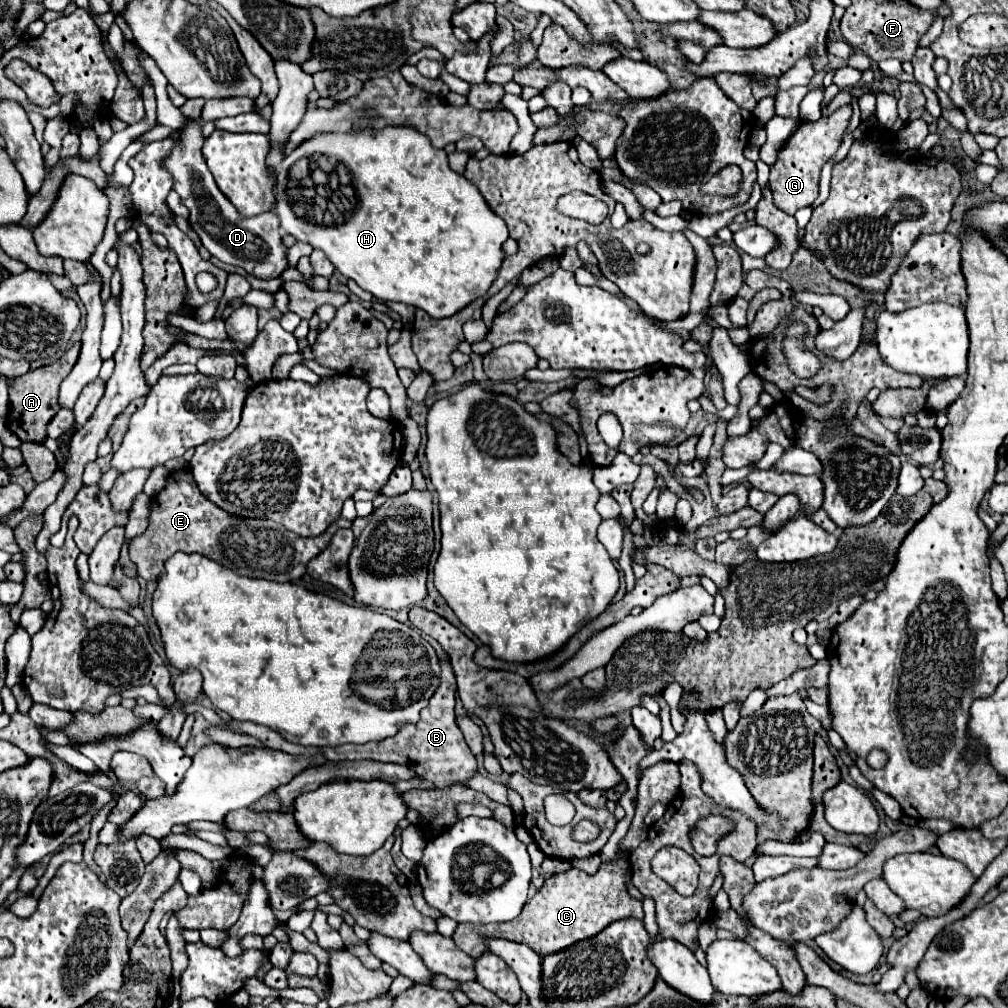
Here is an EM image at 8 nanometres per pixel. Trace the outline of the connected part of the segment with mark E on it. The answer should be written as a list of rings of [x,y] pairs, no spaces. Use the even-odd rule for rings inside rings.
[[[189,469],[173,471],[167,477],[165,489],[151,501],[149,529],[129,547],[131,561],[137,565],[139,577],[143,577],[145,581],[157,581],[165,573],[165,561],[173,553],[183,551],[209,557],[241,577],[293,583],[307,571],[307,563],[325,547],[329,547],[333,533],[353,525],[353,521],[339,519],[323,535],[305,539],[287,531],[279,523],[267,519],[243,519],[219,509],[217,505],[207,501],[191,481],[195,479]]]

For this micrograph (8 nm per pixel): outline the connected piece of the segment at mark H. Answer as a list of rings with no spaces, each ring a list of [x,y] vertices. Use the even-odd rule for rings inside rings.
[[[385,127],[383,131],[365,129],[357,133],[319,133],[301,143],[277,167],[275,211],[281,229],[297,241],[321,249],[341,275],[353,279],[361,289],[379,301],[401,301],[427,311],[433,319],[459,313],[471,301],[483,297],[505,259],[503,243],[509,233],[505,221],[493,215],[477,187],[447,163],[447,153],[435,149],[427,135],[413,127]],[[299,159],[331,161],[323,181],[289,179],[291,167]]]

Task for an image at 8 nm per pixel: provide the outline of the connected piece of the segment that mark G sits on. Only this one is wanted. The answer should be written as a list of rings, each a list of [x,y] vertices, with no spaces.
[[[845,105],[829,117],[821,117],[817,123],[801,123],[797,131],[787,139],[779,151],[777,163],[771,167],[771,191],[775,205],[787,215],[795,215],[797,209],[811,205],[819,197],[819,175],[823,165],[839,149],[843,133],[851,119],[851,107]]]

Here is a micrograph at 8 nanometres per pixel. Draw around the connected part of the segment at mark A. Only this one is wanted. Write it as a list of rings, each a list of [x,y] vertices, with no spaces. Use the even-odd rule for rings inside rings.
[[[75,343],[61,359],[51,361],[51,363],[35,369],[35,371],[29,371],[23,377],[13,379],[13,385],[9,387],[11,409],[8,426],[23,443],[27,443],[27,441],[31,441],[31,443],[43,443],[47,439],[49,419],[53,419],[53,415],[61,409],[61,405],[57,403],[59,385],[69,375],[69,371],[73,369],[73,365],[77,363],[79,349],[81,349],[81,343]]]

